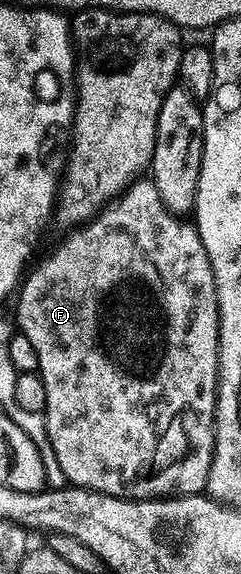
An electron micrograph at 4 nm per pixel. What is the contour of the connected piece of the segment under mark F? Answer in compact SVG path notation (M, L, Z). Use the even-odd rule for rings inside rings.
M142 181L131 182L117 201L107 205L93 220L75 229L78 230L75 234L68 235L31 274L29 271L25 275L24 283L16 294L16 299L18 298L16 326L21 334L32 340L32 348L36 348L38 357L37 373L42 375L46 391L50 390L50 401L46 403L45 413L45 441L48 444L50 442L50 450L54 453L63 476L70 481L67 483L71 487L83 490L93 490L98 486L94 491L95 494L110 494L113 498L161 500L167 496L202 494L206 490L208 462L212 458L211 390L214 388L214 376L218 368L218 293L214 282L168 282L168 280L214 280L214 273L210 267L208 252L198 235L198 228L189 221L186 223L184 222L186 220L179 220L166 209L153 181ZM164 298L202 298L202 300L174 302L174 306L164 306Z

